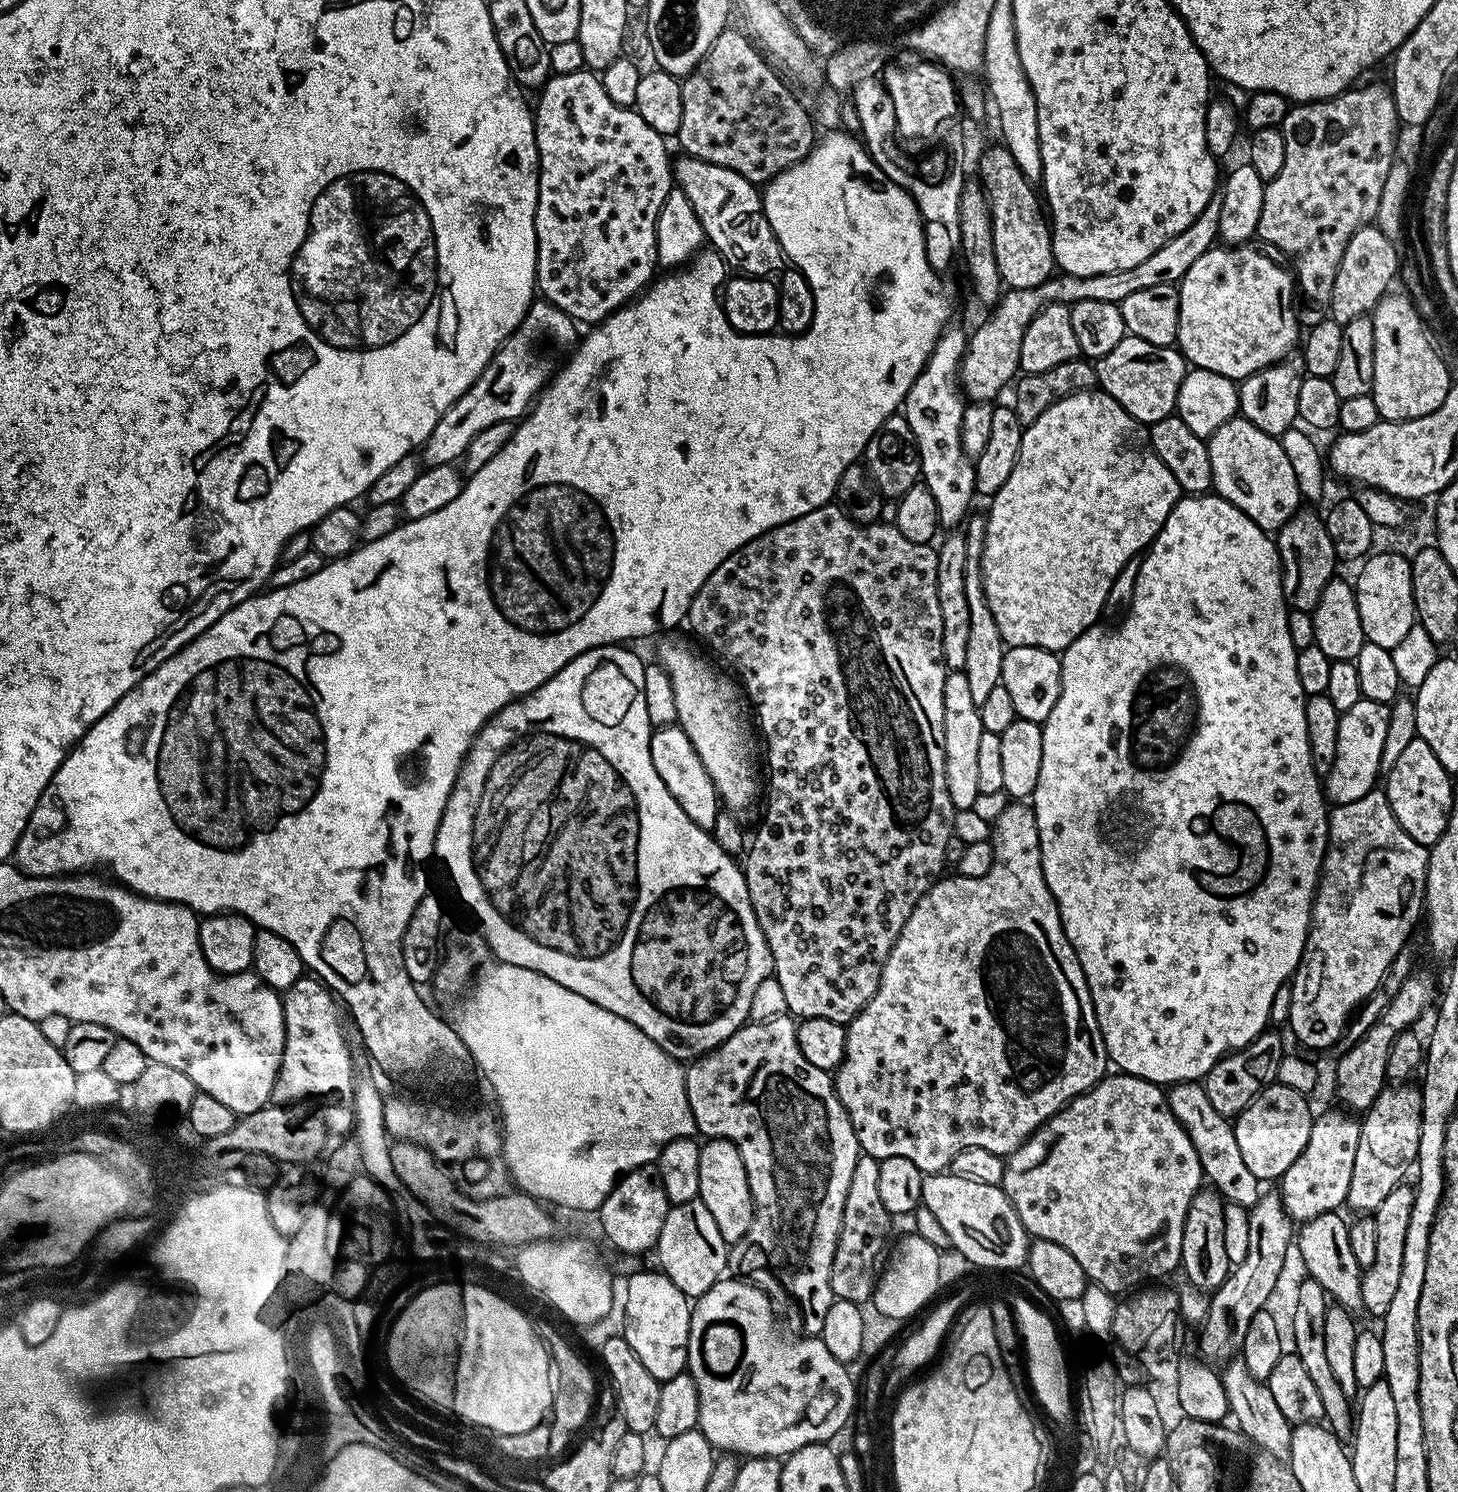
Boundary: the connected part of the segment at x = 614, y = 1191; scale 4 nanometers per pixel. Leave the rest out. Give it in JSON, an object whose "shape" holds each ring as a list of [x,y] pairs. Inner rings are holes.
{"shape":[[[651,1171],[627,1172],[610,1190],[610,1194],[598,1209],[600,1228],[604,1231],[605,1238],[618,1251],[625,1252],[628,1256],[640,1256],[643,1252],[651,1253],[658,1242],[658,1234],[662,1234],[662,1222],[666,1222],[669,1207],[660,1181]]]}

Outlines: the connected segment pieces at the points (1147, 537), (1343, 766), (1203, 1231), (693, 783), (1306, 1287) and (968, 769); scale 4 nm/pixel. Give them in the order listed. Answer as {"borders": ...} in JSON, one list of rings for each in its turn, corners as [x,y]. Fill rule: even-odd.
{"borders":[[[[1093,390],[1091,392],[1075,392],[1062,402],[1054,402],[1046,414],[1038,417],[1038,422],[1027,425],[1022,434],[1022,446],[1018,450],[1018,462],[1014,462],[1014,470],[1010,478],[1006,478],[1002,490],[991,497],[992,504],[986,511],[986,534],[984,535],[984,549],[980,559],[980,569],[984,579],[984,593],[990,606],[990,614],[994,614],[994,622],[998,622],[998,630],[1002,634],[1005,645],[1034,646],[1047,652],[1063,653],[1065,648],[1074,642],[1088,628],[1093,627],[1101,619],[1104,603],[1110,594],[1110,586],[1114,586],[1114,578],[1126,566],[1126,562],[1137,559],[1147,549],[1148,545],[1162,530],[1170,510],[1182,498],[1178,482],[1174,482],[1174,474],[1166,470],[1166,466],[1154,454],[1152,444],[1148,440],[1148,428],[1135,420],[1114,398],[1106,393]]],[[[1361,699],[1340,713],[1338,722],[1338,750],[1334,766],[1328,771],[1322,787],[1333,805],[1358,802],[1358,798],[1377,787],[1376,779],[1382,776],[1382,746],[1386,743],[1386,730],[1390,726],[1390,707],[1382,702]]],[[[1201,1190],[1194,1194],[1190,1208],[1186,1210],[1186,1222],[1182,1230],[1182,1254],[1180,1268],[1191,1287],[1211,1294],[1222,1286],[1227,1278],[1230,1265],[1226,1258],[1225,1201],[1215,1190]]],[[[678,726],[655,729],[650,742],[650,758],[654,758],[654,770],[658,770],[658,778],[666,782],[666,790],[670,790],[678,806],[686,810],[685,817],[700,828],[715,829],[716,819],[722,810],[722,801],[716,793],[710,774],[706,774],[706,766],[702,766],[702,758],[698,758],[698,750],[694,750],[690,738],[682,729]]],[[[1309,1278],[1302,1282],[1299,1287],[1298,1307],[1295,1310],[1294,1333],[1297,1348],[1294,1355],[1302,1358],[1302,1366],[1306,1366],[1319,1396],[1322,1397],[1322,1410],[1327,1427],[1331,1428],[1341,1442],[1348,1442],[1351,1441],[1354,1431],[1354,1404],[1344,1393],[1342,1386],[1338,1386],[1338,1378],[1334,1378],[1326,1358],[1325,1323],[1329,1303],[1329,1297],[1318,1282]]],[[[963,670],[949,671],[946,686],[942,686],[942,734],[946,762],[946,790],[956,812],[970,812],[975,806],[978,790],[978,749],[984,733],[980,706],[974,702]]]]}

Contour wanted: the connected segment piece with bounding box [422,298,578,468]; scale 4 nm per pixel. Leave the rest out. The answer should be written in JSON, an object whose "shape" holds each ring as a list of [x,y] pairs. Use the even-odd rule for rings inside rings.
{"shape":[[[540,298],[533,303],[524,321],[504,340],[504,345],[490,358],[486,370],[442,414],[438,426],[430,430],[422,445],[422,464],[424,468],[456,464],[467,453],[470,442],[476,435],[494,422],[516,422],[532,407],[537,396],[544,391],[544,385],[557,371],[558,362],[563,361],[578,343],[577,321],[566,315],[558,306]]]}

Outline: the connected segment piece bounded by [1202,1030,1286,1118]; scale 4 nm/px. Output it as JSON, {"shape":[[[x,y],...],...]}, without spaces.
{"shape":[[[1266,1030],[1245,1048],[1228,1053],[1204,1075],[1202,1083],[1206,1090],[1206,1098],[1210,1098],[1218,1114],[1229,1118],[1239,1116],[1240,1112],[1246,1110],[1246,1106],[1250,1106],[1252,1099],[1263,1088],[1277,1083],[1278,1062],[1286,1055],[1286,1048],[1284,1048],[1283,1038],[1272,1031]]]}

